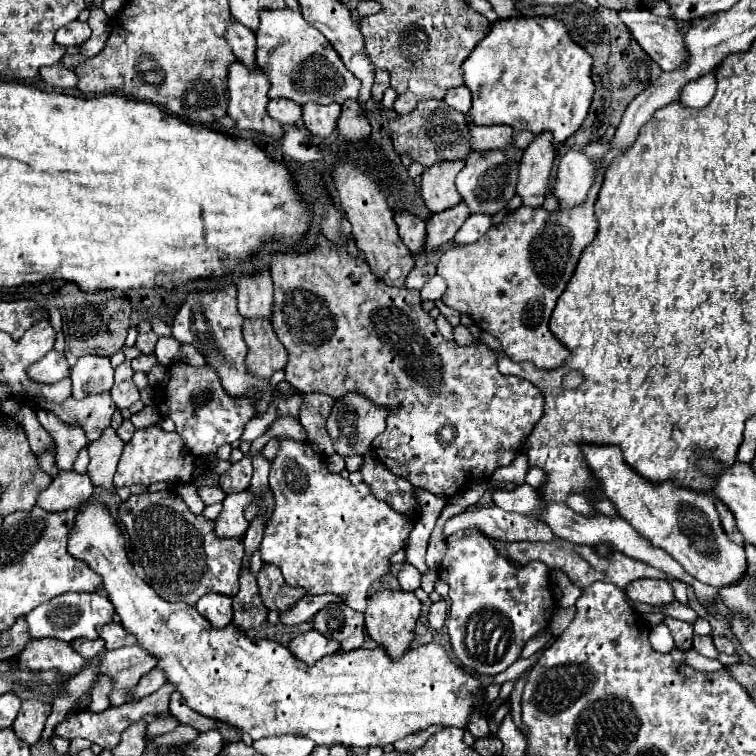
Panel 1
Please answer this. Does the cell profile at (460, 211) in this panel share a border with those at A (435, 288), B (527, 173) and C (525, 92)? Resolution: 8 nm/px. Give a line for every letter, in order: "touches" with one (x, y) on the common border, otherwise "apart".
A: apart
B: apart
C: apart

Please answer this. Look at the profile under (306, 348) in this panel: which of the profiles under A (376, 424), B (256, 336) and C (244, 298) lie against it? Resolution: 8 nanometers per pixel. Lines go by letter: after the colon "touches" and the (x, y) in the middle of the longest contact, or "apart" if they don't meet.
A: touches (375, 405)
B: touches (280, 342)
C: touches (272, 294)

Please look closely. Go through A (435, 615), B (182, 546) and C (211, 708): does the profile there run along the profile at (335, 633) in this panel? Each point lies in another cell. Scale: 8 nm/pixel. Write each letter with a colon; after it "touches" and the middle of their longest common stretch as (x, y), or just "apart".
A: apart
B: apart
C: touches (349, 650)

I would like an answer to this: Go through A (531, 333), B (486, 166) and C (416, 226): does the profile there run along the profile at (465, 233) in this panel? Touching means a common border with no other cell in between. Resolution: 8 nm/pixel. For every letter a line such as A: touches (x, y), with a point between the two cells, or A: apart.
A: touches (474, 241)
B: touches (481, 213)
C: apart

